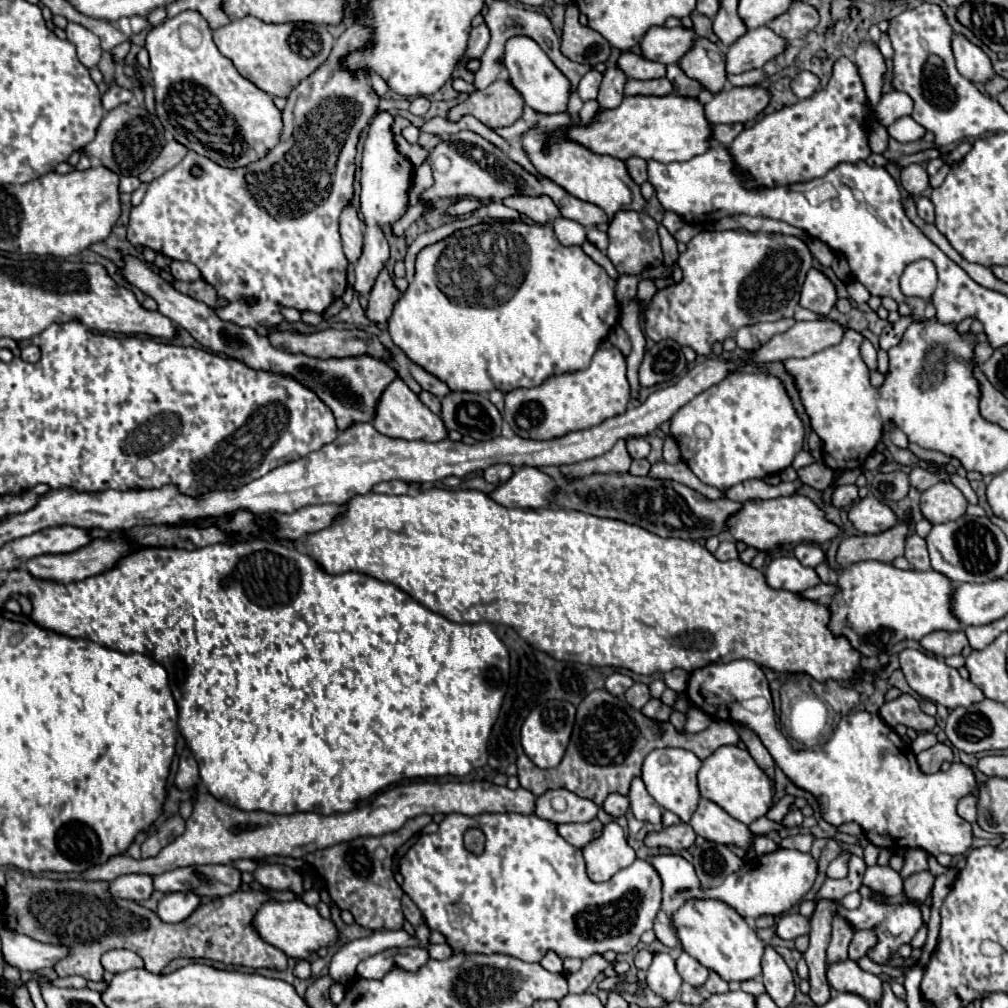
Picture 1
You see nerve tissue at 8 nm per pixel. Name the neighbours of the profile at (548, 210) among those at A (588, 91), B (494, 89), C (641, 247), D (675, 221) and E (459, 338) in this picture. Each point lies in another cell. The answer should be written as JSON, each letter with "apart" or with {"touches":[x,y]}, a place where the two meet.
{"A":"apart","B":"apart","C":"apart","D":"apart","E":{"touches":[543,224]}}

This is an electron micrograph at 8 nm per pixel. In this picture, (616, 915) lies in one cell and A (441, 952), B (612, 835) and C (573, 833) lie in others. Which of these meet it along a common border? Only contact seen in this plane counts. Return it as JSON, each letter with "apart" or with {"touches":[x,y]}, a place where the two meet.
{"A":{"touches":[450,946]},"B":{"touches":[601,881]},"C":{"touches":[566,840]}}

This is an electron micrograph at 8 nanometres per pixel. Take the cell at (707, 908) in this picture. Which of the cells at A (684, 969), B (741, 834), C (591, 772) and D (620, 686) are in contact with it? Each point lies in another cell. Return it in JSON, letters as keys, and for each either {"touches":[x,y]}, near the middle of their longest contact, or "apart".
{"A":{"touches":[696,959]},"B":"apart","C":"apart","D":"apart"}

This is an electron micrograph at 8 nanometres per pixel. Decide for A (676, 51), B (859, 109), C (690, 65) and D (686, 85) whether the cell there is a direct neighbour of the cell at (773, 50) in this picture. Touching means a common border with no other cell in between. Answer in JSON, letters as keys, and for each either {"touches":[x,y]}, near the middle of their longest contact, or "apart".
{"A":"apart","B":"apart","C":{"touches":[725,63]},"D":"apart"}

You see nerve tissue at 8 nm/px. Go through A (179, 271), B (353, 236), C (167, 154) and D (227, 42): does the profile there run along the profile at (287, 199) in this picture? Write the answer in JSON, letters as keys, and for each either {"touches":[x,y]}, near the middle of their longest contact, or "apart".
{"A":{"touches":[192,264]},"B":{"touches":[340,235]},"C":{"touches":[169,168]},"D":{"touches":[315,70]}}

